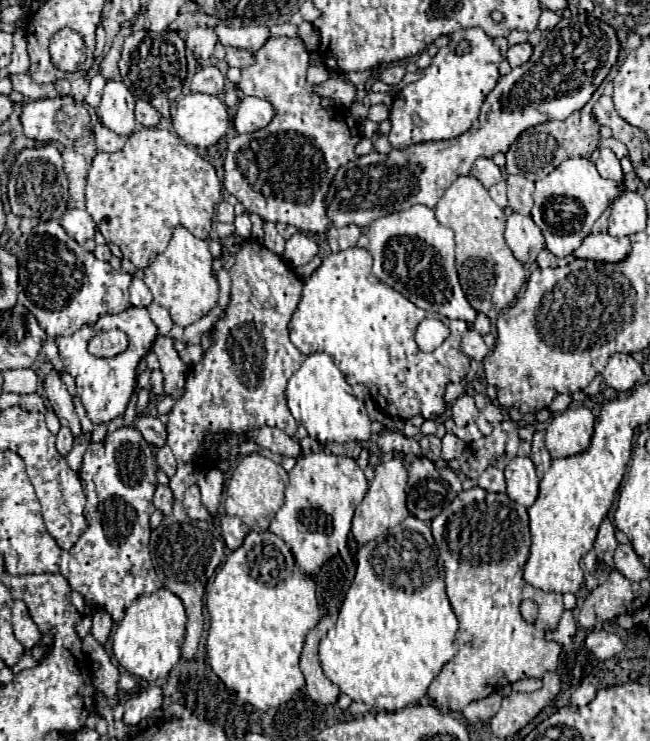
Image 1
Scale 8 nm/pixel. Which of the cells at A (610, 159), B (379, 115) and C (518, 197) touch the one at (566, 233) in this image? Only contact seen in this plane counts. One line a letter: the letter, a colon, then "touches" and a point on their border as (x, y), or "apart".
A: touches (605, 177)
B: apart
C: touches (533, 197)

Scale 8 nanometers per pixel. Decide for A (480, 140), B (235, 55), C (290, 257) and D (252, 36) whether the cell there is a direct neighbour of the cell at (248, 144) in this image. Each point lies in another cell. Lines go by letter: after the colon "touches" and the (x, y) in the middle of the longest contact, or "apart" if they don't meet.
A: touches (328, 189)
B: touches (250, 65)
C: touches (305, 232)
D: touches (262, 45)

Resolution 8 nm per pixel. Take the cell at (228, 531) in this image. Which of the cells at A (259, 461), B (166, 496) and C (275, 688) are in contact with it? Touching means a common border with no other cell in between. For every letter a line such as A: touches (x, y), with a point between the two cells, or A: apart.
A: touches (238, 517)
B: apart
C: touches (242, 543)

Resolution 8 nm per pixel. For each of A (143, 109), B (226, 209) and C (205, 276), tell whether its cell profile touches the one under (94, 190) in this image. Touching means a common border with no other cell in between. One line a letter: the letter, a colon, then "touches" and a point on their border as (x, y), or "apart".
A: touches (146, 127)
B: touches (215, 209)
C: touches (170, 240)

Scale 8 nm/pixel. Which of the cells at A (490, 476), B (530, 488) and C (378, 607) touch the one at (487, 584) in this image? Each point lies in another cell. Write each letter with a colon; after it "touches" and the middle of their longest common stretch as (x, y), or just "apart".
A: touches (490, 491)
B: touches (515, 501)
C: touches (456, 643)

